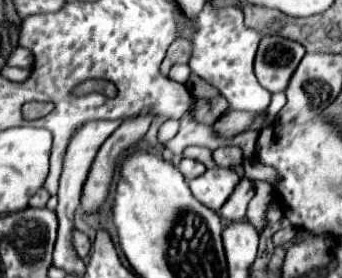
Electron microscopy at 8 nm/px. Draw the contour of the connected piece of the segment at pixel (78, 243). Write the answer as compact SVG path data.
M76 230L72 238L74 238L74 248L76 248L78 256L80 256L80 258L86 258L88 252L90 252L90 240L88 240L88 236Z

